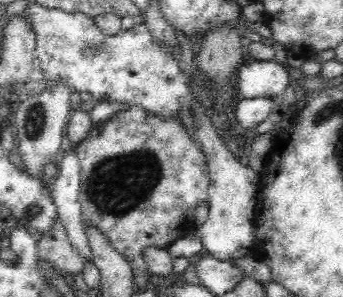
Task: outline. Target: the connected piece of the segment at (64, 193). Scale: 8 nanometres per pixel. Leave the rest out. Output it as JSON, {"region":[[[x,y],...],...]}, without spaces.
{"region":[[[63,134],[61,145],[62,156],[57,163],[58,173],[53,183],[52,197],[59,212],[59,221],[66,229],[68,240],[79,250],[87,261],[93,259],[90,247],[87,245],[85,232],[82,230],[82,211],[78,201],[82,179],[80,162],[75,153],[79,144],[71,142],[69,136]]]}

